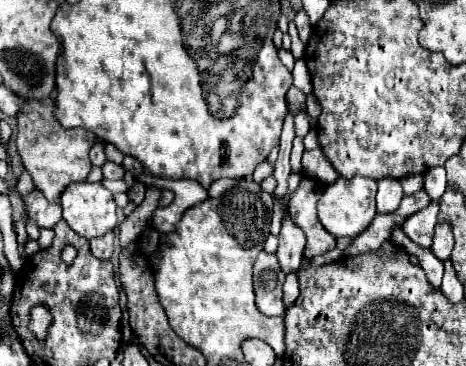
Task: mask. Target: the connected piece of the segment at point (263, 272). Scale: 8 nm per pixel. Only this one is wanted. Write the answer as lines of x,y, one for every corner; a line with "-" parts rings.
260,252
254,264
254,292
256,292
256,306
266,316
284,316
284,302
282,302
282,284
284,272
280,272
280,264
276,254

